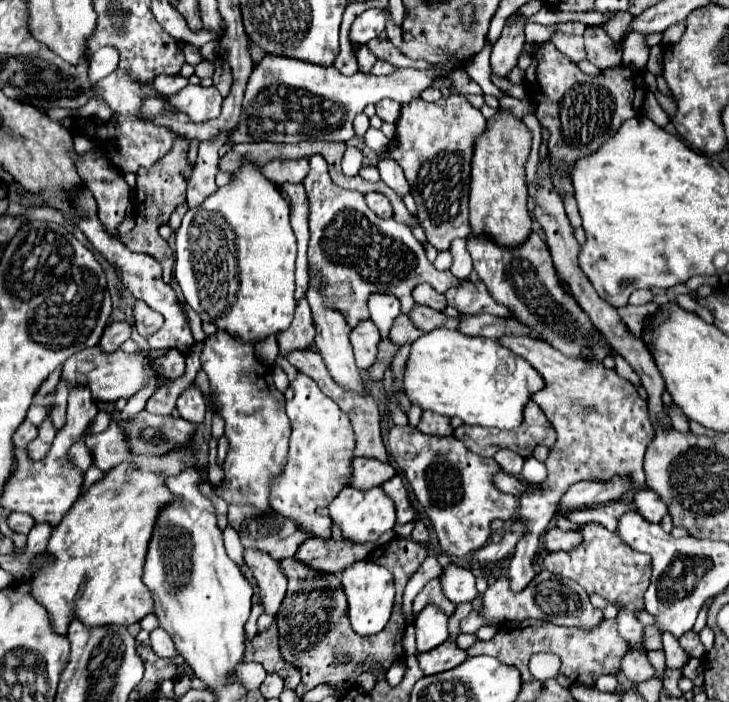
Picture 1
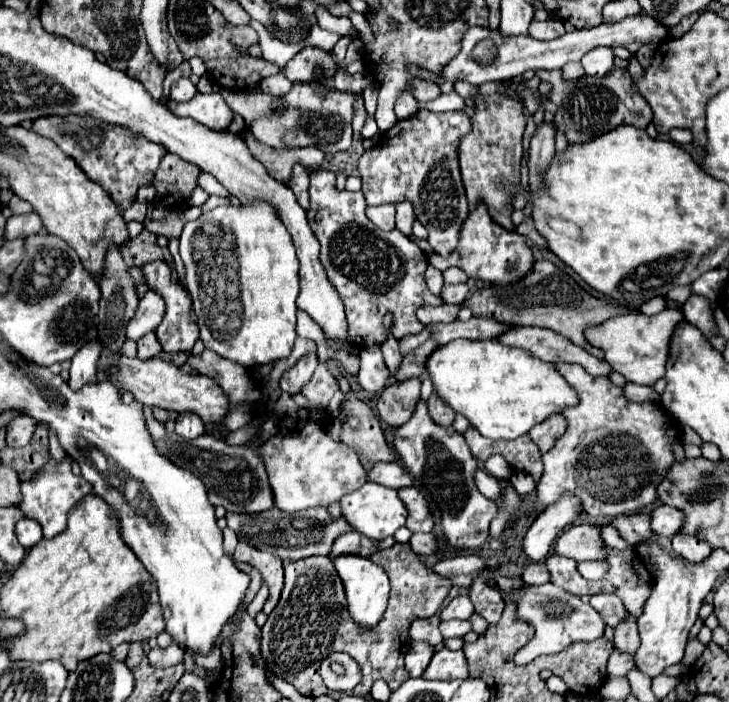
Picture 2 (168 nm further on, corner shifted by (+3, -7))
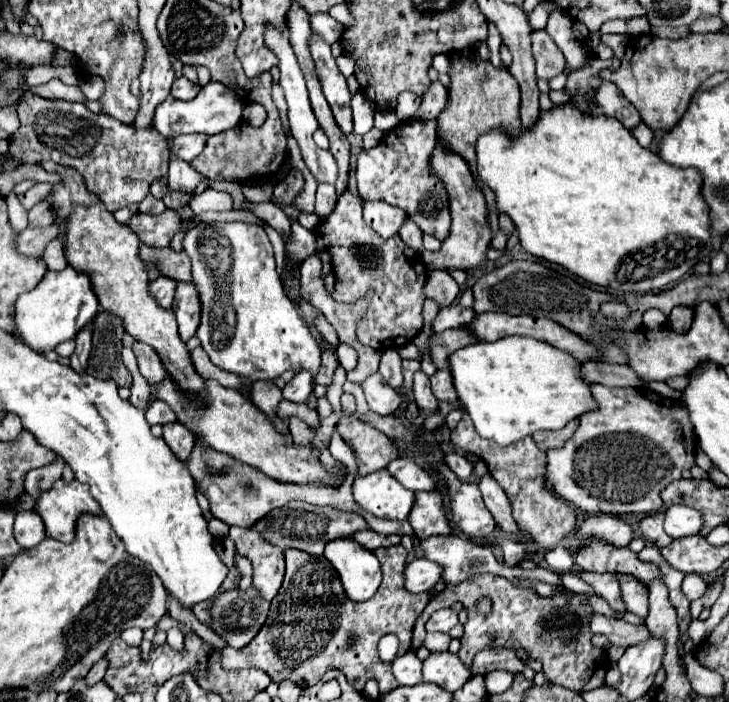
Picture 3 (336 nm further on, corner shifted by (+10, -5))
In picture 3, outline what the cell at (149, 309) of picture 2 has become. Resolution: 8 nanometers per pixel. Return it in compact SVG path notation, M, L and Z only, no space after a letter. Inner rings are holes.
M158 277L150 283L150 291L156 297L156 301L164 307L172 307L174 301L174 293L176 293L176 281L170 277Z

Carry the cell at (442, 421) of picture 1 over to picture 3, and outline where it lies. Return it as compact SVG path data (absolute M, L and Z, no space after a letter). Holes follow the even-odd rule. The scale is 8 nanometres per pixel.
M444 369L444 371L436 371L432 377L432 391L436 395L438 401L456 401L458 399L458 393L454 389L454 383L452 383L452 373L450 369Z

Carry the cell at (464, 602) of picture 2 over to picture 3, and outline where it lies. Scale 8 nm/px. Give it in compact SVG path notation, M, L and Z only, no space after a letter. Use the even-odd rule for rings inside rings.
M440 609L428 619L426 631L428 633L448 633L456 623L458 623L458 615L452 609Z

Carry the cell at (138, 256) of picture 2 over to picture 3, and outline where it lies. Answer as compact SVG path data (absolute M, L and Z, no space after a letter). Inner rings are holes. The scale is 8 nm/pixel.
M140 245L140 257L148 265L156 265L166 277L172 277L176 281L192 281L192 263L186 251L172 251L172 249L150 249L148 245Z

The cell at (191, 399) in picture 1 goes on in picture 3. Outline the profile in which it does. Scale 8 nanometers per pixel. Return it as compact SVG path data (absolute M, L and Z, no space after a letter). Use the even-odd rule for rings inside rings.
M178 421L166 423L162 439L172 449L176 459L180 459L180 461L188 461L190 459L190 453L194 449L194 435L192 435L192 431L188 427L184 427Z

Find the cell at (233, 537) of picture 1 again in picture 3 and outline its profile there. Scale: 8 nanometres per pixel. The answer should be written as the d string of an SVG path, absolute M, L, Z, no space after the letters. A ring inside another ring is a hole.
M210 519L210 521L208 521L208 529L210 529L210 533L212 533L216 539L228 535L228 525L226 525L224 521L220 521L220 519Z

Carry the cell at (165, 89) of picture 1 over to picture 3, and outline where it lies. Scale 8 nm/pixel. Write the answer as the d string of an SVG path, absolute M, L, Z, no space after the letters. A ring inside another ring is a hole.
M178 77L178 79L174 79L174 83L172 83L172 95L174 95L176 99L182 99L182 101L194 99L194 97L198 95L198 91L200 91L200 85L188 81L186 77Z

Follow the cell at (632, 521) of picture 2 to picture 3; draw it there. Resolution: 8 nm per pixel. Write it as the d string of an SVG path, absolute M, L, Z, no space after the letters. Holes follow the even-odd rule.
M664 513L648 515L648 517L644 517L642 523L640 523L640 533L642 533L642 537L652 539L654 545L666 547L666 545L670 545L672 537L666 535L666 531L664 531L662 525L664 525Z

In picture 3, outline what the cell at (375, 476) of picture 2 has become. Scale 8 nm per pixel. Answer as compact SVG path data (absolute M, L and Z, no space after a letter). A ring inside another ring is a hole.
M400 457L388 465L388 471L408 489L412 491L436 491L436 481L430 477L426 469L422 469L412 459Z

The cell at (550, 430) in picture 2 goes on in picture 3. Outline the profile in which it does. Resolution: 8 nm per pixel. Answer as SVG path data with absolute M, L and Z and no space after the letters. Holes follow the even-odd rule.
M572 421L572 423L568 423L568 427L564 427L560 431L536 431L536 435L532 435L532 437L540 449L548 451L554 447L562 447L574 435L576 429L578 429L578 421Z

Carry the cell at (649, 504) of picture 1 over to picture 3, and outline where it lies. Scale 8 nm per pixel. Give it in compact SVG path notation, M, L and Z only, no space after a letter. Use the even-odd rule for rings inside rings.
M676 505L676 507L666 509L664 531L670 537L676 539L676 537L698 535L702 527L704 527L704 517L700 515L700 511L696 511L692 507L684 507L684 505Z

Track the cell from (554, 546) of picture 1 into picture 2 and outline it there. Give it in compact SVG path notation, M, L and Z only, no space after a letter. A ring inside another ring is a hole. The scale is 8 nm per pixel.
M581 523L565 529L555 545L555 555L563 555L575 561L595 561L603 559L603 539L597 525Z

